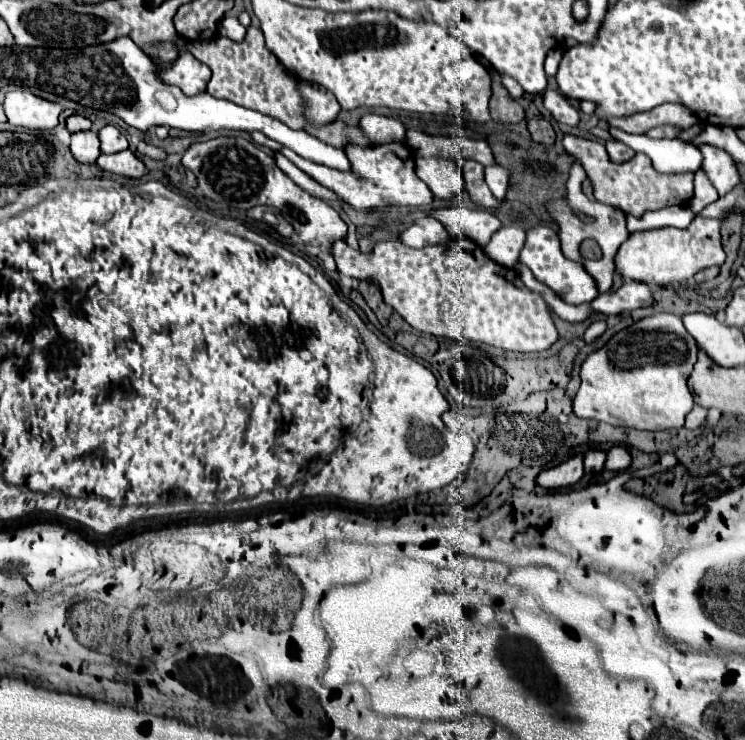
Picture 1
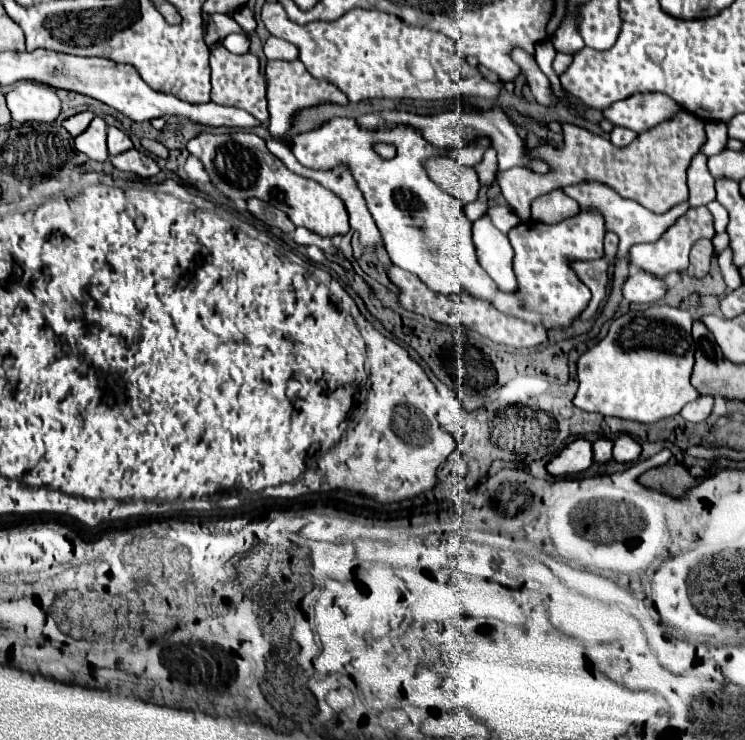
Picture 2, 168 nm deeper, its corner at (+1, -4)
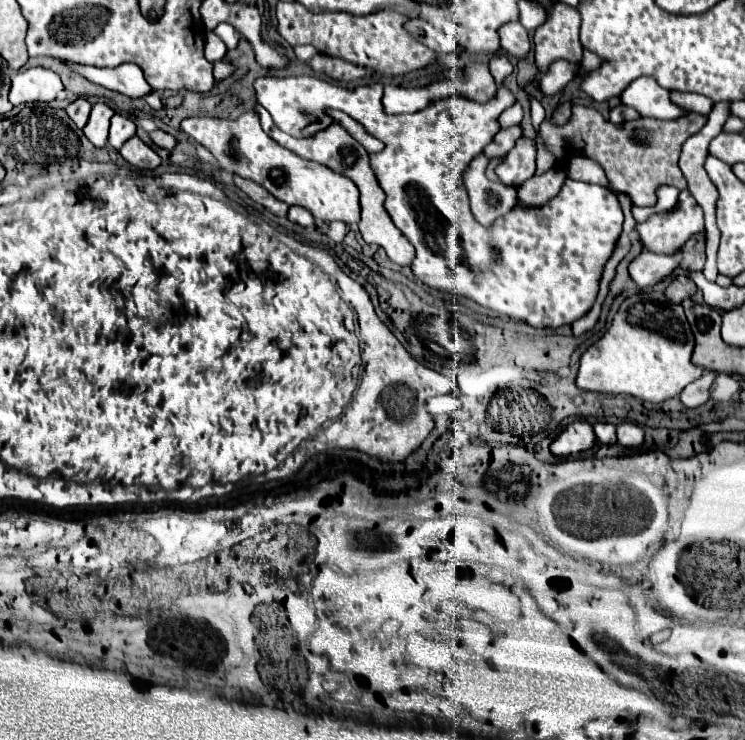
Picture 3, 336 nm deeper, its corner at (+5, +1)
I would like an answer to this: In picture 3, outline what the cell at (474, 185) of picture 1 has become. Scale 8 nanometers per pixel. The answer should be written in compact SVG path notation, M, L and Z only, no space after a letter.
M510 127L506 131L498 131L496 137L492 139L492 143L486 145L484 149L484 155L488 159L494 159L494 157L504 157L514 145L516 145L516 139L522 135L522 129L520 127Z

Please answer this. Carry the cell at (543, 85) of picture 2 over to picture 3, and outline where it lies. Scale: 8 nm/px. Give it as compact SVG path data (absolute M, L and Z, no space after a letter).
M508 23L506 27L498 29L500 43L506 55L512 55L516 61L524 61L530 53L530 39L526 29L520 23Z

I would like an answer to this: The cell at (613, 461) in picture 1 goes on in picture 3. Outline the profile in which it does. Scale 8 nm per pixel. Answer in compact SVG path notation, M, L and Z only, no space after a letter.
M620 423L616 427L618 445L622 447L640 447L644 441L644 431L636 423Z

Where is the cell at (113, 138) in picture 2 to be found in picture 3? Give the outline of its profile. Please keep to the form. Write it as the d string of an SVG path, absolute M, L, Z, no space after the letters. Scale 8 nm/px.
M114 115L112 117L112 125L110 125L108 143L114 149L120 149L130 137L134 137L134 133L136 133L136 125L132 123L132 119L122 117L122 115Z

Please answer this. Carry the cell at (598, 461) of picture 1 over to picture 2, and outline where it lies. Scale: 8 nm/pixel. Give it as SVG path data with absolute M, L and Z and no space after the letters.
M598 438L594 442L594 460L596 462L608 462L612 458L612 440L608 438Z

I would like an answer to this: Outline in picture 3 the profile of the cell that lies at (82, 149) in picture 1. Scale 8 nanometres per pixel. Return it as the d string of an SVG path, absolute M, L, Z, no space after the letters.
M96 103L92 107L90 119L88 119L88 123L86 123L86 127L82 131L84 131L84 135L88 137L88 141L94 147L104 147L106 145L112 115L114 115L114 111L106 103Z

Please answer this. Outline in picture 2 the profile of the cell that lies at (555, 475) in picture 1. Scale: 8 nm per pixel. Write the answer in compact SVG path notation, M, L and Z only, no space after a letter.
M578 438L570 442L546 468L552 476L570 476L580 474L592 464L592 442Z

